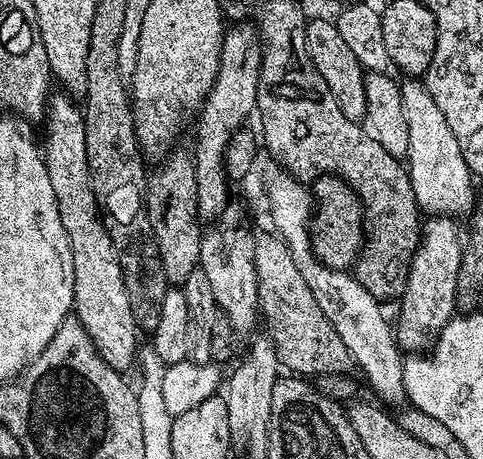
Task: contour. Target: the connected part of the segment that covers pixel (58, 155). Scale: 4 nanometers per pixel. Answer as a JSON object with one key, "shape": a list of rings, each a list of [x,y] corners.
{"shape":[[[58,92],[51,97],[44,119],[46,126],[46,146],[44,142],[44,157],[48,168],[48,180],[52,180],[52,192],[56,192],[60,224],[64,224],[64,232],[68,232],[68,240],[72,248],[72,272],[74,273],[74,309],[73,317],[88,332],[90,342],[96,352],[113,370],[129,371],[130,365],[135,365],[139,353],[138,337],[140,331],[132,316],[132,304],[128,304],[128,292],[124,288],[124,276],[120,268],[120,260],[116,248],[112,244],[112,236],[102,223],[102,211],[92,188],[92,180],[88,172],[88,147],[84,141],[83,107],[78,106],[73,97],[65,92]]]}

